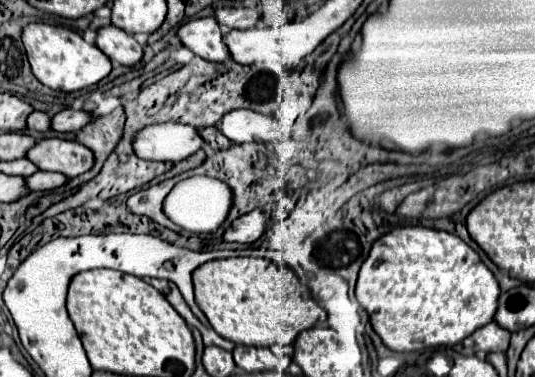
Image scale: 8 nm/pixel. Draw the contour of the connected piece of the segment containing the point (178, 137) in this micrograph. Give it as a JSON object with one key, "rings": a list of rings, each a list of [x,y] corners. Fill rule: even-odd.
{"rings":[[[157,124],[137,132],[133,148],[145,160],[179,162],[205,146],[199,130],[189,124]]]}

